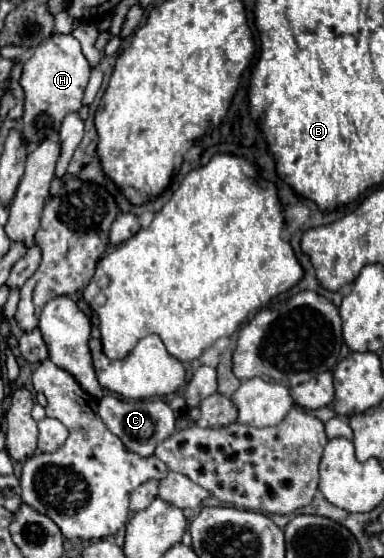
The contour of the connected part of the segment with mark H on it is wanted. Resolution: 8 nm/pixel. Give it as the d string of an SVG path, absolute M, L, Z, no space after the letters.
M53 32L47 42L35 48L33 56L23 66L21 86L25 90L25 114L19 122L21 134L29 146L39 144L43 138L59 140L59 126L69 112L83 106L83 94L89 82L91 66L81 52L81 44L73 34Z

